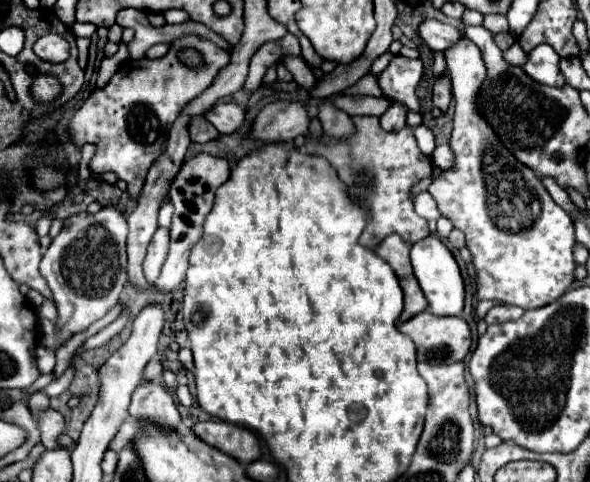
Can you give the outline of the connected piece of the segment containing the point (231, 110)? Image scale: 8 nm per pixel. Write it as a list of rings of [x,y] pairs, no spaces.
[[[225,103],[225,105],[213,105],[207,113],[205,119],[221,133],[229,135],[235,133],[243,123],[245,123],[245,109],[235,105],[235,103]]]

